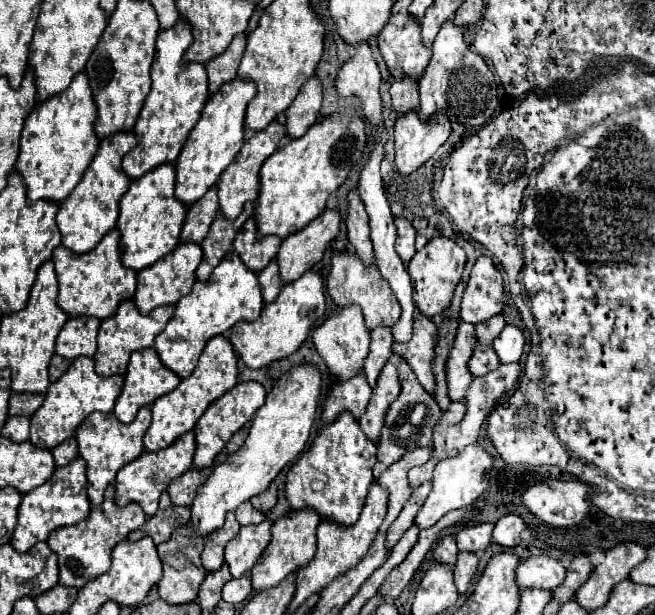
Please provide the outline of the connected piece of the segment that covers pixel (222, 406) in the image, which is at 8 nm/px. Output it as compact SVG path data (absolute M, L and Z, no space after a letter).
M245 381L237 383L233 389L229 389L223 397L219 397L211 407L207 407L205 415L197 421L195 425L195 437L197 437L197 451L193 459L193 467L209 467L217 453L221 453L227 445L227 441L245 425L253 419L255 411L265 403L265 389L257 381Z

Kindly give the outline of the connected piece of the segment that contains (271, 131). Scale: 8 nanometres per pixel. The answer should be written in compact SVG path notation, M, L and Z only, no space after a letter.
M271 121L267 125L267 129L263 131L255 131L243 145L243 149L237 153L235 161L223 171L223 175L219 177L219 205L221 205L221 213L227 217L227 219L235 219L241 211L243 211L243 205L247 201L257 201L259 199L259 169L263 165L263 161L277 151L281 139L285 137L287 129L285 125L281 125L279 121Z

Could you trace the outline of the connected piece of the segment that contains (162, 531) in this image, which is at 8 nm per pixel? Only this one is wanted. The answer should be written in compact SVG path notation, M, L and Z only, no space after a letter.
M161 493L161 501L159 501L159 511L149 517L141 529L135 529L127 539L129 541L139 541L141 537L149 535L157 545L163 541L169 541L171 533L175 527L187 523L191 519L191 509L183 507L183 505L173 505L169 499L169 493Z

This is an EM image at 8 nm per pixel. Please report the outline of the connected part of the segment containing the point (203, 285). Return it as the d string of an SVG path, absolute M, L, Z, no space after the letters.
M227 253L219 267L215 267L213 275L207 281L195 281L191 293L175 305L175 315L155 339L155 349L161 357L161 363L167 369L175 371L181 379L189 377L197 367L205 343L211 337L231 329L237 321L259 319L263 305L265 301L261 295L257 273L251 271L237 253Z

